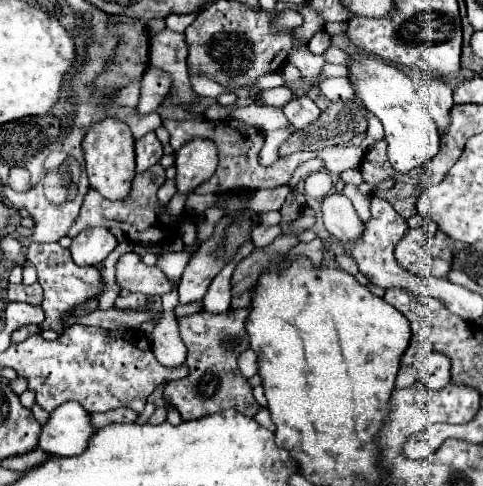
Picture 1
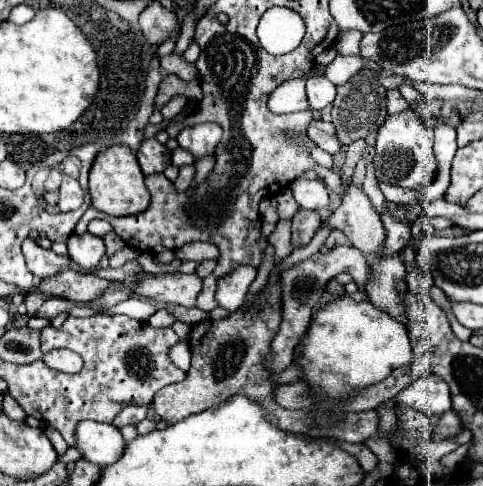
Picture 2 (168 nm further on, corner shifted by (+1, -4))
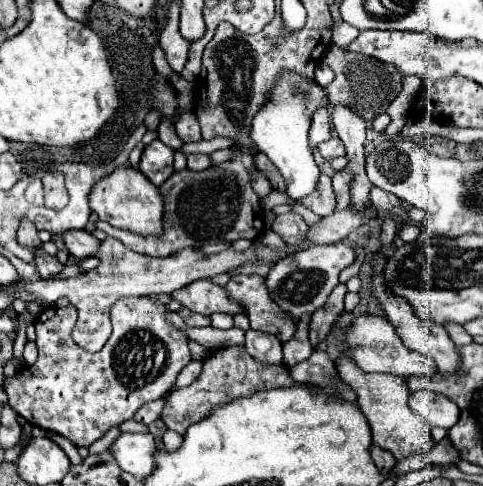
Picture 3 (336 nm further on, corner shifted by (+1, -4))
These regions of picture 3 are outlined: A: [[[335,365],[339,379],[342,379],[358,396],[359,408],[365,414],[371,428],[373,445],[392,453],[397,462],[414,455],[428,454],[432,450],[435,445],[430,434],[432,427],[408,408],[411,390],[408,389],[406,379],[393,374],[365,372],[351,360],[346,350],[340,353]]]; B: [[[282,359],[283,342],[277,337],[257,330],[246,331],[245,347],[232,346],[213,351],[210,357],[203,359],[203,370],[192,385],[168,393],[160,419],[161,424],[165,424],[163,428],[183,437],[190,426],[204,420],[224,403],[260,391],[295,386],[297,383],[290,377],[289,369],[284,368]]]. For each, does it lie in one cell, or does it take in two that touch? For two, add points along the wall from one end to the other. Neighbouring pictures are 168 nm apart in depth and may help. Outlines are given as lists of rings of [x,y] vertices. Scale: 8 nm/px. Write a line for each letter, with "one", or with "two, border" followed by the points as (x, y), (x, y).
A: one
B: two, border (245, 347), (244, 349), (255, 359), (266, 365), (280, 363)

